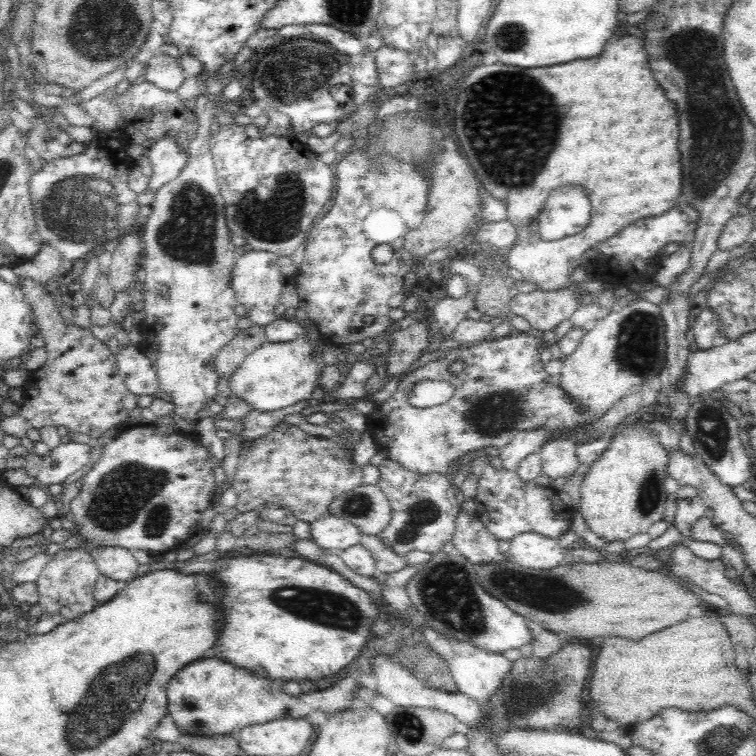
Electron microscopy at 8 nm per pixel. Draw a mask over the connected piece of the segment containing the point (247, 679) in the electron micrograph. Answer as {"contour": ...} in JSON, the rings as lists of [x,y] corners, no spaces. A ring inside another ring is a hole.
{"contour":[[[216,657],[198,659],[179,670],[167,684],[167,712],[172,716],[180,734],[211,737],[236,735],[239,730],[255,724],[266,724],[271,720],[303,719],[321,710],[327,715],[341,712],[354,699],[355,680],[345,677],[334,686],[290,696],[283,691],[282,683],[269,678],[248,674],[244,668],[236,668]]]}

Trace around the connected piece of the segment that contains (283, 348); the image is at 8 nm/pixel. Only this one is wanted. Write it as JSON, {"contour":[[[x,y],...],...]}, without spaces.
{"contour":[[[298,338],[283,343],[266,343],[260,348],[256,348],[254,352],[250,352],[240,362],[240,366],[232,372],[232,376],[228,378],[230,392],[245,402],[251,411],[272,412],[272,410],[280,410],[280,408],[292,406],[296,402],[308,401],[312,396],[321,393],[318,380],[320,367],[321,362],[315,354],[315,345],[307,338]]]}

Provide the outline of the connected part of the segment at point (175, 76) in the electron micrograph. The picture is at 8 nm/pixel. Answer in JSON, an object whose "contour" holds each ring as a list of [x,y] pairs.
{"contour":[[[158,53],[147,63],[143,79],[164,91],[176,93],[184,82],[185,74],[174,58]]]}

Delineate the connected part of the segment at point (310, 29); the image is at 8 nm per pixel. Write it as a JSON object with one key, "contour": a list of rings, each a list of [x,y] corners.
{"contour":[[[306,24],[303,26],[310,36],[316,40],[322,40],[342,55],[350,57],[361,52],[368,54],[361,43],[362,40],[358,40],[352,34],[340,32],[332,26],[326,26],[326,24]]]}

